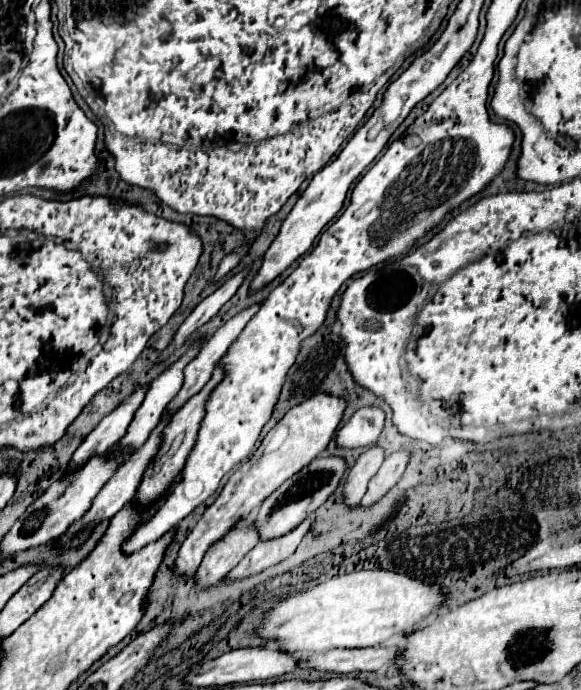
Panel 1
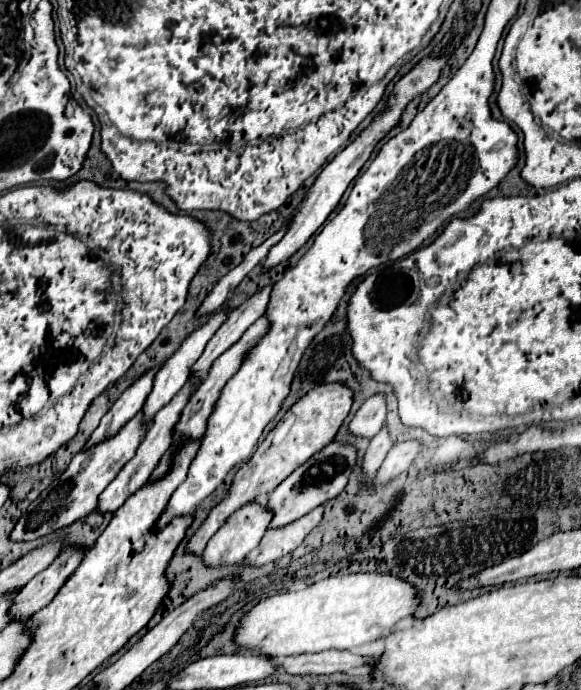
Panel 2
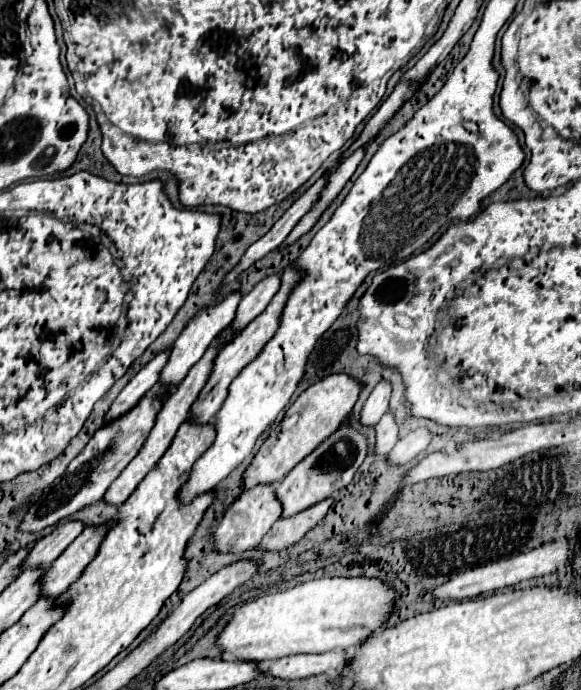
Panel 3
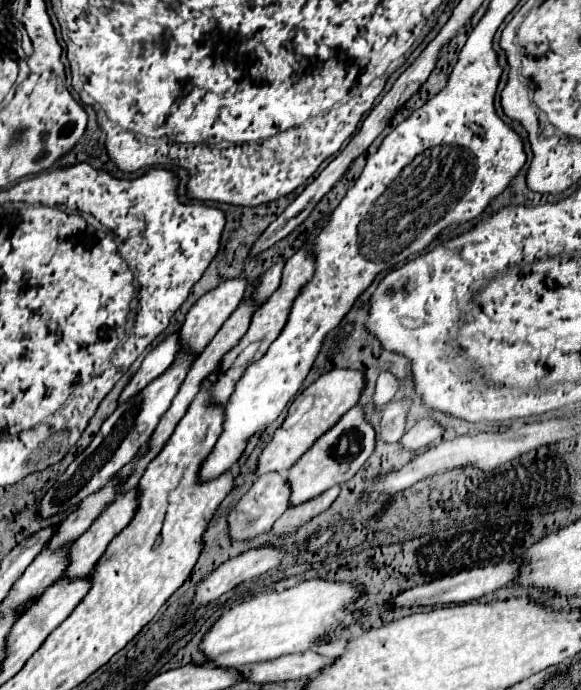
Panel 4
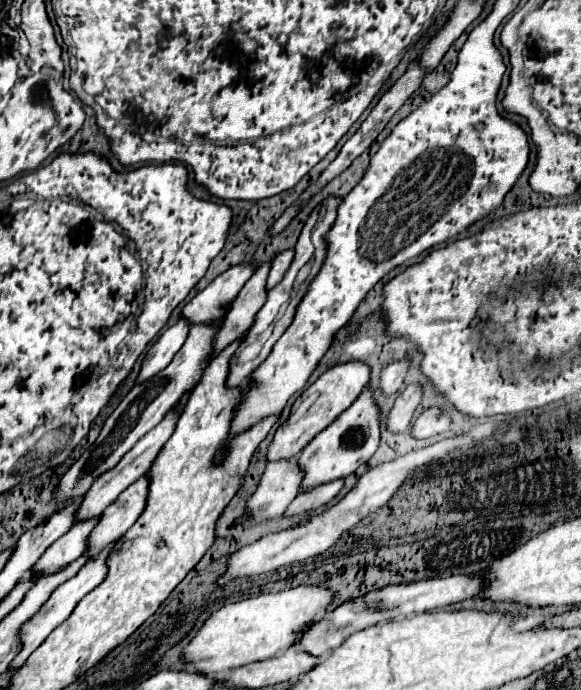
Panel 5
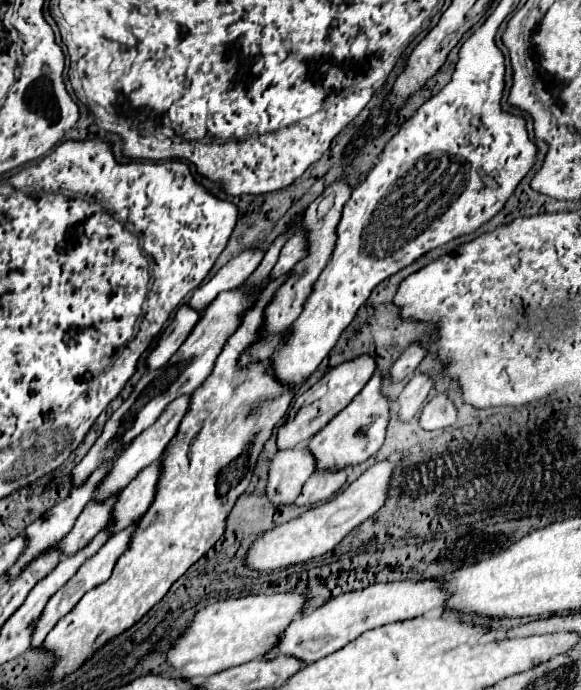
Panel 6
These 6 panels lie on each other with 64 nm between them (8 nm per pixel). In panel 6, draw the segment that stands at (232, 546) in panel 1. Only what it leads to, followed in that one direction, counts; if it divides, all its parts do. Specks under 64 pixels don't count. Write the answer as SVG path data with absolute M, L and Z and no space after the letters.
M298 444L296 448L278 450L270 464L268 496L272 496L276 504L294 502L314 468L316 458L306 446Z

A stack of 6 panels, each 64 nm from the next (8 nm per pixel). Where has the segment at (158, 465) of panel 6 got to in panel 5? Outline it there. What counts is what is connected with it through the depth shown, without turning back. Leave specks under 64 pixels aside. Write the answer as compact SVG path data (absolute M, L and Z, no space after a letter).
M148 474L140 476L134 484L130 484L104 512L98 522L98 526L92 530L90 542L88 542L88 554L90 558L100 552L106 544L122 538L126 530L138 520L138 516L146 508L148 498Z

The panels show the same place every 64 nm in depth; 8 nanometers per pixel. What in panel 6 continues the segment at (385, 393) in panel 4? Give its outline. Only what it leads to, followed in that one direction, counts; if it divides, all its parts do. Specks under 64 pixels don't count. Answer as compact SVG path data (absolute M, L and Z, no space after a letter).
M416 342L416 344L410 344L410 346L402 352L402 356L394 362L394 366L392 366L392 370L390 370L390 376L392 376L394 380L402 380L406 374L412 374L412 372L418 368L418 364L426 358L426 354L428 354L428 350L422 348L418 342Z

